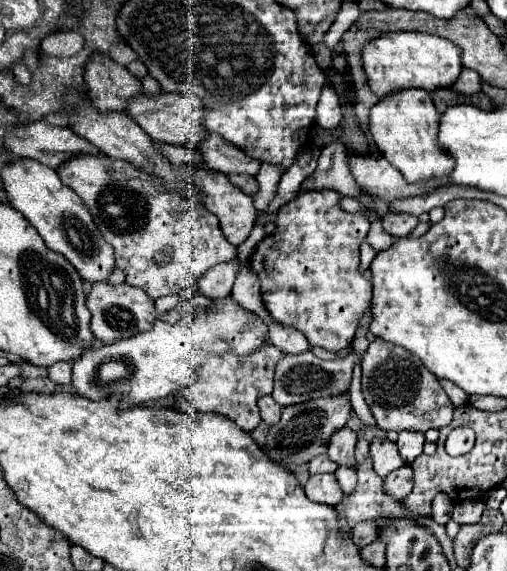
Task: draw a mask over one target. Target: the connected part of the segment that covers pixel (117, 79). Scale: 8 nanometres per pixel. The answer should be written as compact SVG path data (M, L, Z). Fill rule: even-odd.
M94 52L90 56L84 80L94 106L102 112L124 110L128 98L142 92L140 80L136 76L100 52Z

